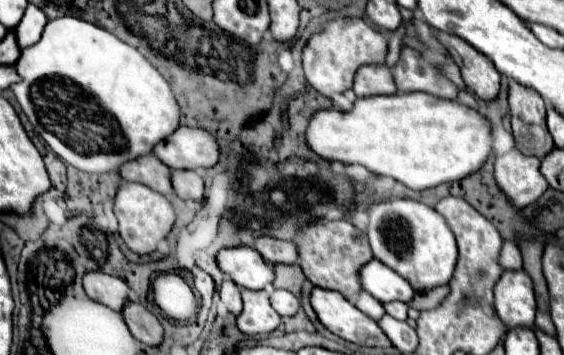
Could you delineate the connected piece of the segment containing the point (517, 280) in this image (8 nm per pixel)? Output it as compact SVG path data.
M524 269L506 271L494 287L496 311L506 327L532 327L536 315L536 299L532 279Z

